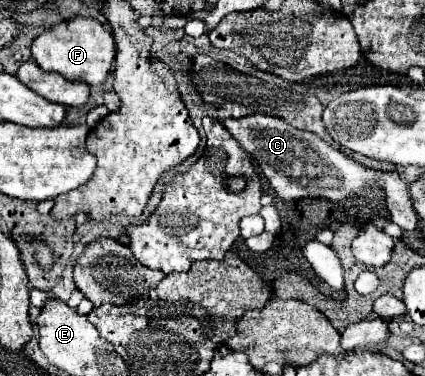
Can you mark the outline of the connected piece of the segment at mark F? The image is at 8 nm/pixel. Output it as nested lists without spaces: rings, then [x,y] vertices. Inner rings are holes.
[[[72,17],[60,25],[50,27],[32,41],[32,57],[40,69],[62,73],[66,79],[82,79],[88,85],[100,85],[106,79],[108,71],[112,69],[114,55],[116,45],[112,33],[92,17]]]

